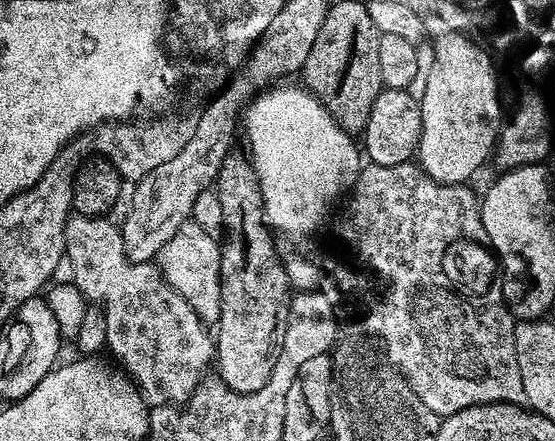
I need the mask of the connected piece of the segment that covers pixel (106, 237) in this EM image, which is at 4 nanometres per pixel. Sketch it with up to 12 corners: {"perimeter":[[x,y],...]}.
{"perimeter":[[107,217],[65,225],[73,284],[148,408],[182,405],[215,340]]}

